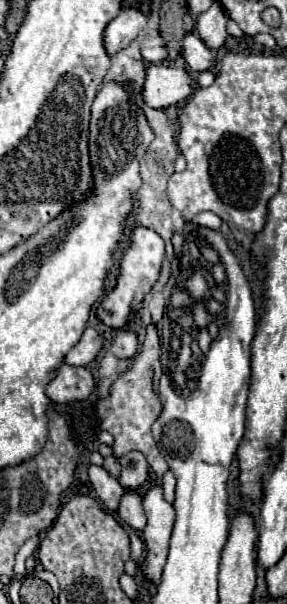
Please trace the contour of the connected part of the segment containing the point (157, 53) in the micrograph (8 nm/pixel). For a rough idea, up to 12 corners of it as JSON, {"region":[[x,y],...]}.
{"region":[[143,48],[143,58],[151,64],[169,60],[165,48]]}

